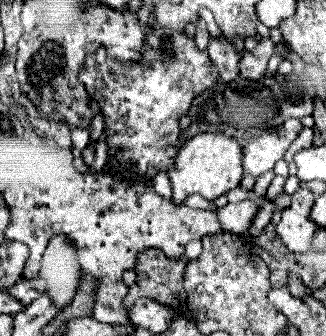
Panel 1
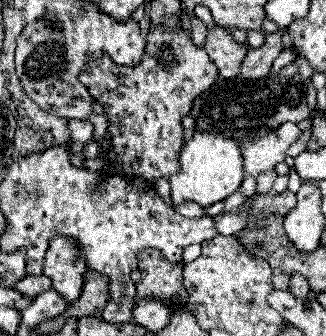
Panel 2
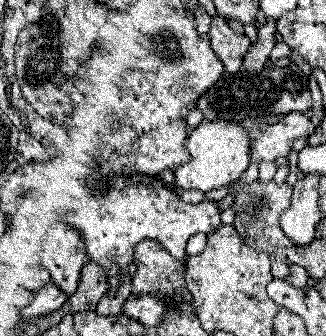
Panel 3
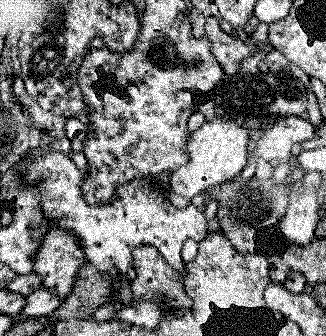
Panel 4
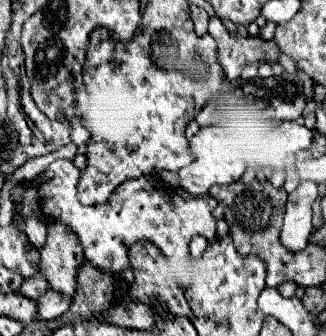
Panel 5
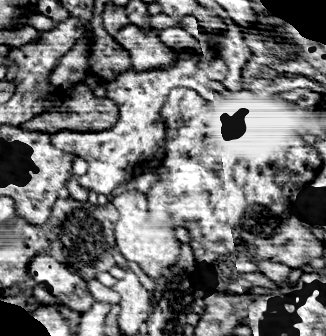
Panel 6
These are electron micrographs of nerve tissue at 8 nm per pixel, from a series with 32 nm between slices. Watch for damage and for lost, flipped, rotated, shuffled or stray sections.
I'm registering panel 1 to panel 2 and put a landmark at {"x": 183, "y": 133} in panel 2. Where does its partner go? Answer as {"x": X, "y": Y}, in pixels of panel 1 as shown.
{"x": 182, "y": 133}

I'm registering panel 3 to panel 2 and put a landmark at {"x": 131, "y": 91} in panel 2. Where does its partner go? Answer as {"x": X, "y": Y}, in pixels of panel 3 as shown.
{"x": 124, "y": 79}

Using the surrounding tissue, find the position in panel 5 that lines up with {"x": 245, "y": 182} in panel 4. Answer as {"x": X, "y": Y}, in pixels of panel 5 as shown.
{"x": 248, "y": 186}

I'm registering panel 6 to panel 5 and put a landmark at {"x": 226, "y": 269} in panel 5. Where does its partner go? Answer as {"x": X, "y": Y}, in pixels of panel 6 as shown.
{"x": 50, "y": 182}

